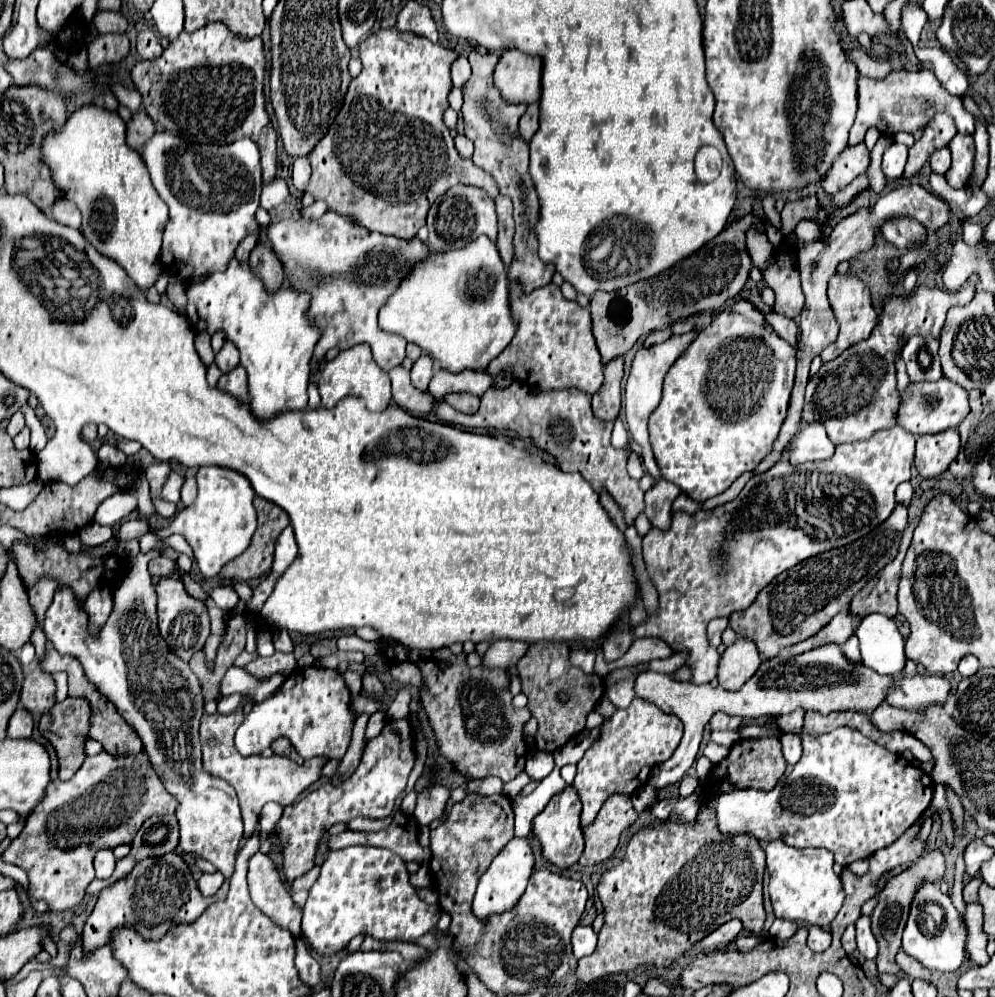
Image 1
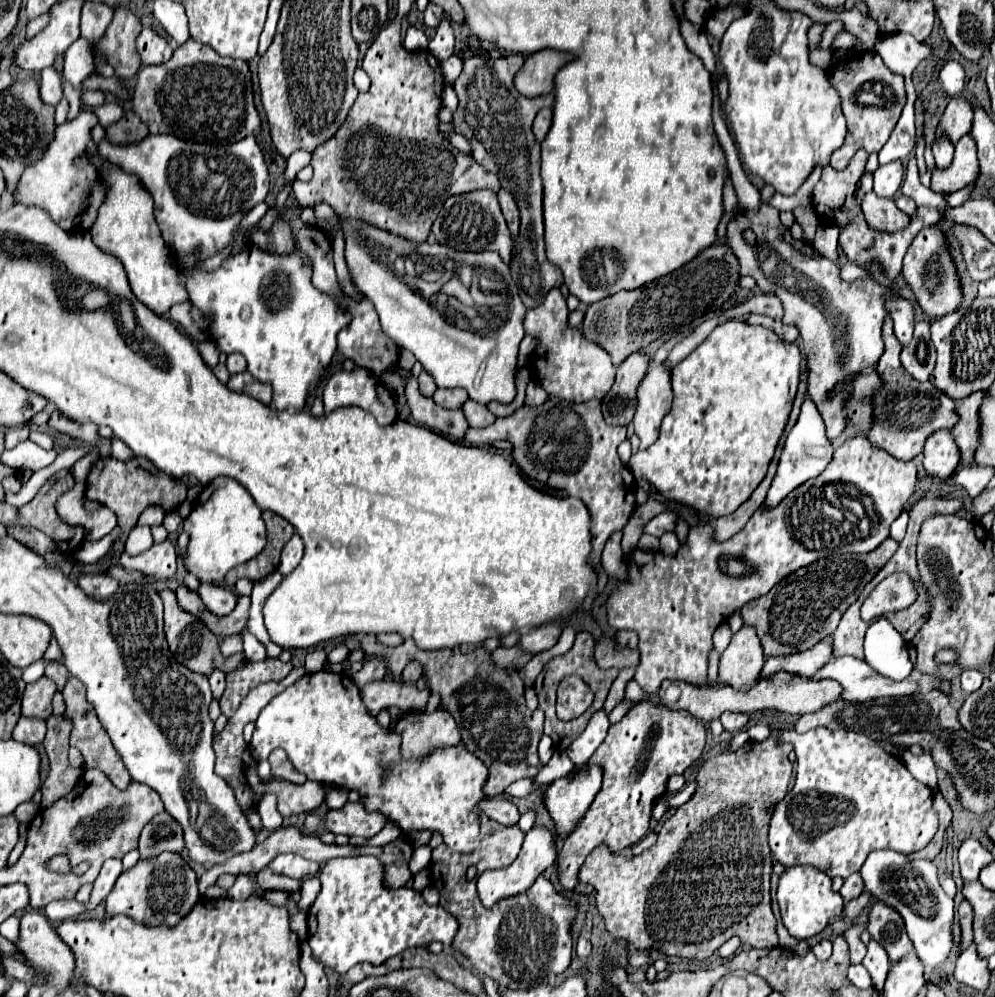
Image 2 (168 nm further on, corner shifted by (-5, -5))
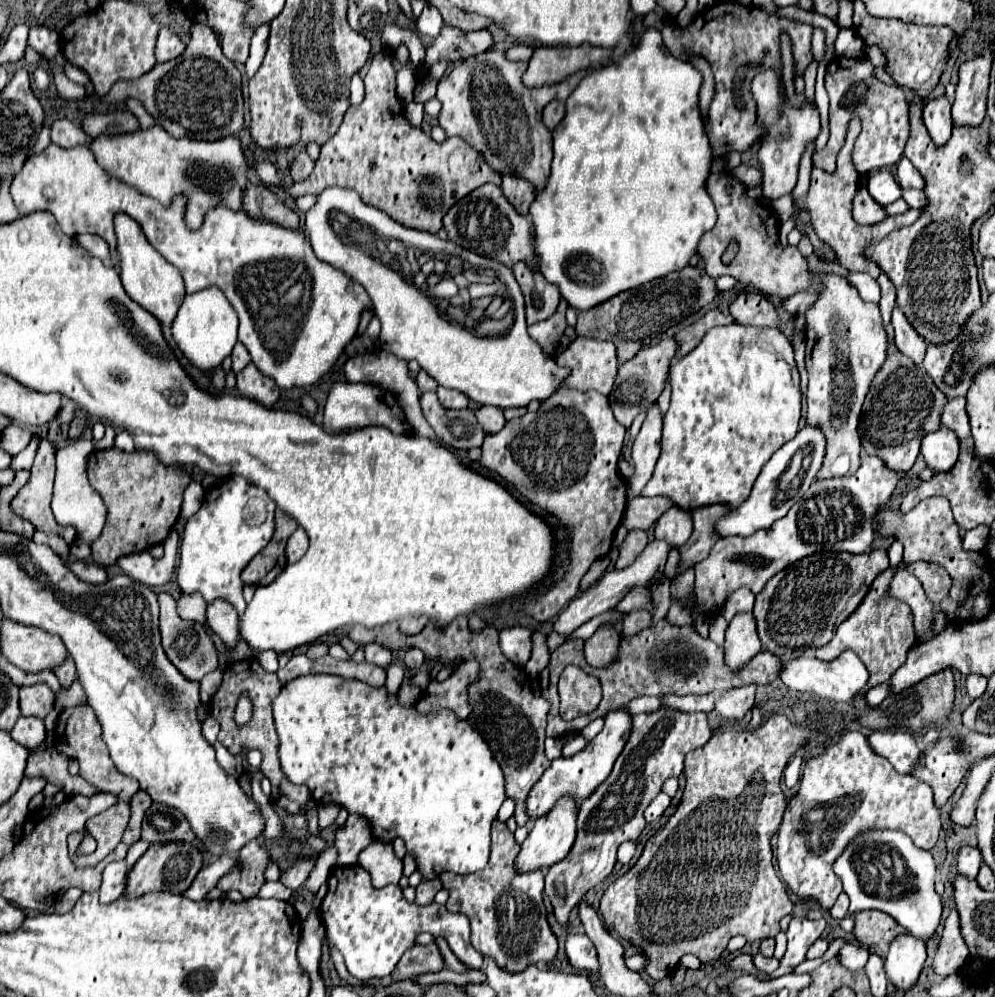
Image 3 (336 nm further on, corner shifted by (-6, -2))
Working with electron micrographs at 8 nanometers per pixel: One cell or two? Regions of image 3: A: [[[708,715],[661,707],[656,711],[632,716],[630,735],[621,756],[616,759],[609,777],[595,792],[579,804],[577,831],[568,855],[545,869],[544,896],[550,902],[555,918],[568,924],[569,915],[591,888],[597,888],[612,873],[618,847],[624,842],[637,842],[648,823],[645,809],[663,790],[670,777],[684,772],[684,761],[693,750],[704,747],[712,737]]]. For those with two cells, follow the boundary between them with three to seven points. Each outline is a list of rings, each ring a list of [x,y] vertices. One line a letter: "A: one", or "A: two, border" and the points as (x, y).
A: one

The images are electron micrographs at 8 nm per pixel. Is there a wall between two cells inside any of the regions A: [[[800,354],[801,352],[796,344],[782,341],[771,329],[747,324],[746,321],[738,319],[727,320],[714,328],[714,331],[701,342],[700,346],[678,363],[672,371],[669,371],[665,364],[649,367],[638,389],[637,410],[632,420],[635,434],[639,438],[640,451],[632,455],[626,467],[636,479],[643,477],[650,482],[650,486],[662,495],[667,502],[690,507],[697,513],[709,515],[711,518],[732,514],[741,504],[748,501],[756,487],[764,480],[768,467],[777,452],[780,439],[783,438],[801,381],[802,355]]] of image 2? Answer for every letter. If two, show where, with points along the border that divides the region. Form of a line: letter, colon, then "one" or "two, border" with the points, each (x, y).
A: two, border (671, 371), (670, 408), (660, 422), (655, 440), (640, 449)

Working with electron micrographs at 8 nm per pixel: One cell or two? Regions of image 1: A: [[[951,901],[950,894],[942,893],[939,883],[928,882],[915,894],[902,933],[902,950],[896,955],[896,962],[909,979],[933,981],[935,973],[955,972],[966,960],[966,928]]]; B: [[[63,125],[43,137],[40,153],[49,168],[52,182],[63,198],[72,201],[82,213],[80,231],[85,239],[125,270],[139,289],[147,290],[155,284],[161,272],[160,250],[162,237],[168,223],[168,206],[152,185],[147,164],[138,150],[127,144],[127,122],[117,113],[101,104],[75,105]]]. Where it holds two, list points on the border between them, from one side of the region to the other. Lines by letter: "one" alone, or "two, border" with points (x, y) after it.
A: two, border (902, 950), (928, 968), (933, 974)
B: one

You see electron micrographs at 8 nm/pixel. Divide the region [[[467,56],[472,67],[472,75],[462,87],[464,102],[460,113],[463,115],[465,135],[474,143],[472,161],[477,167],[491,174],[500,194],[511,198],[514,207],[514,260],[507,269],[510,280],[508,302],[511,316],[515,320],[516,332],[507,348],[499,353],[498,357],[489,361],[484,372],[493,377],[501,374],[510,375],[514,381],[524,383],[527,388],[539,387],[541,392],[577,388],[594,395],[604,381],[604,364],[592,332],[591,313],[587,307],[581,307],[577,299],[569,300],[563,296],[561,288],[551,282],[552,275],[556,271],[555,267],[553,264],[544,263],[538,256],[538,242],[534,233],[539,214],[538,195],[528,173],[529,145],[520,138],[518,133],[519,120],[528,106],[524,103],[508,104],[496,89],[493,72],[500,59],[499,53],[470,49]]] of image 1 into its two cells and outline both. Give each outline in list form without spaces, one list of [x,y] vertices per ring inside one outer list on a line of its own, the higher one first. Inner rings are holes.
[[[470,49],[467,56],[472,67],[472,75],[462,87],[464,102],[460,113],[465,124],[464,132],[474,143],[473,163],[491,174],[500,194],[511,198],[514,207],[514,260],[507,268],[508,278],[519,280],[524,290],[531,292],[549,284],[556,270],[553,264],[544,263],[539,258],[538,242],[534,233],[539,214],[538,195],[528,173],[529,145],[518,133],[519,120],[528,106],[524,103],[508,104],[496,89],[493,72],[500,59],[499,53]]]
[[[510,280],[508,285],[508,302],[516,332],[507,348],[489,361],[484,372],[493,377],[510,375],[514,381],[524,383],[527,388],[539,387],[541,392],[577,388],[591,395],[597,393],[604,381],[604,364],[594,339],[592,317],[588,308],[581,307],[577,299],[566,299],[561,288],[552,282],[531,292],[526,292],[519,280]]]

